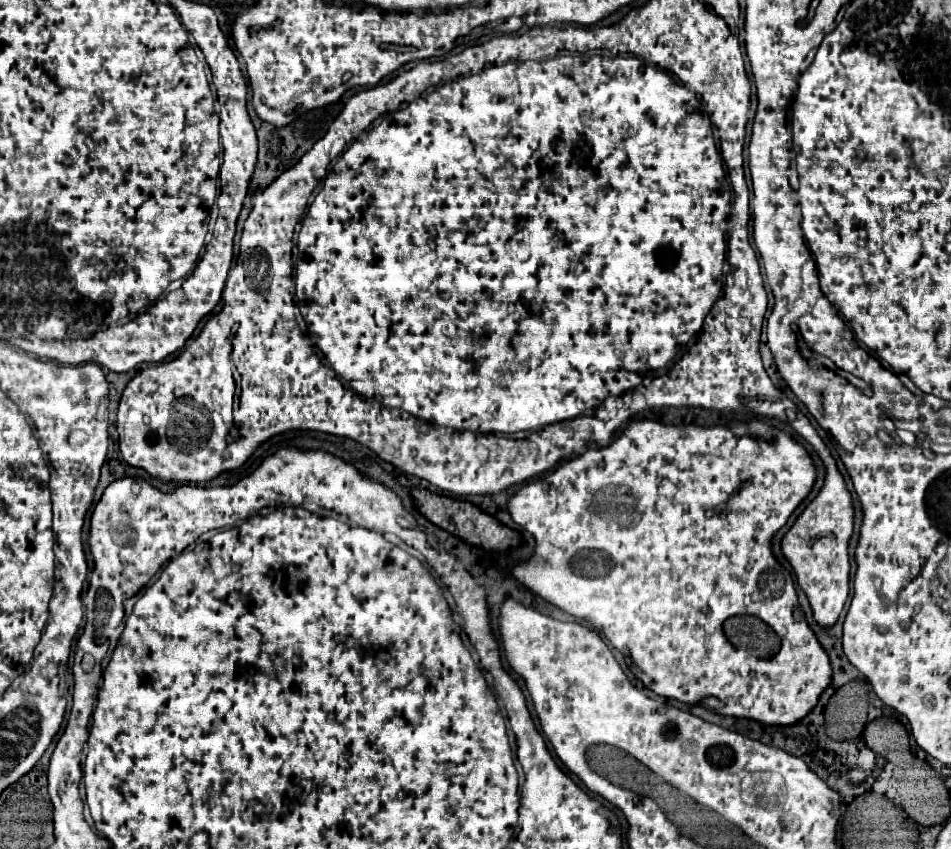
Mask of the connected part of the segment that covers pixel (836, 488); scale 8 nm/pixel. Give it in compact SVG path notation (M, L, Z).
M802 413L797 414L796 419L791 423L792 427L806 442L814 446L818 456L826 464L826 482L824 488L818 494L818 500L812 500L812 504L806 506L804 514L798 516L798 522L788 530L788 534L782 540L782 552L792 564L800 588L806 592L810 606L814 610L814 618L820 626L832 626L850 592L850 556L848 556L848 542L854 532L854 500L852 494L846 488L844 476L840 474L836 460L832 458L830 450L822 442L815 428L809 419Z

